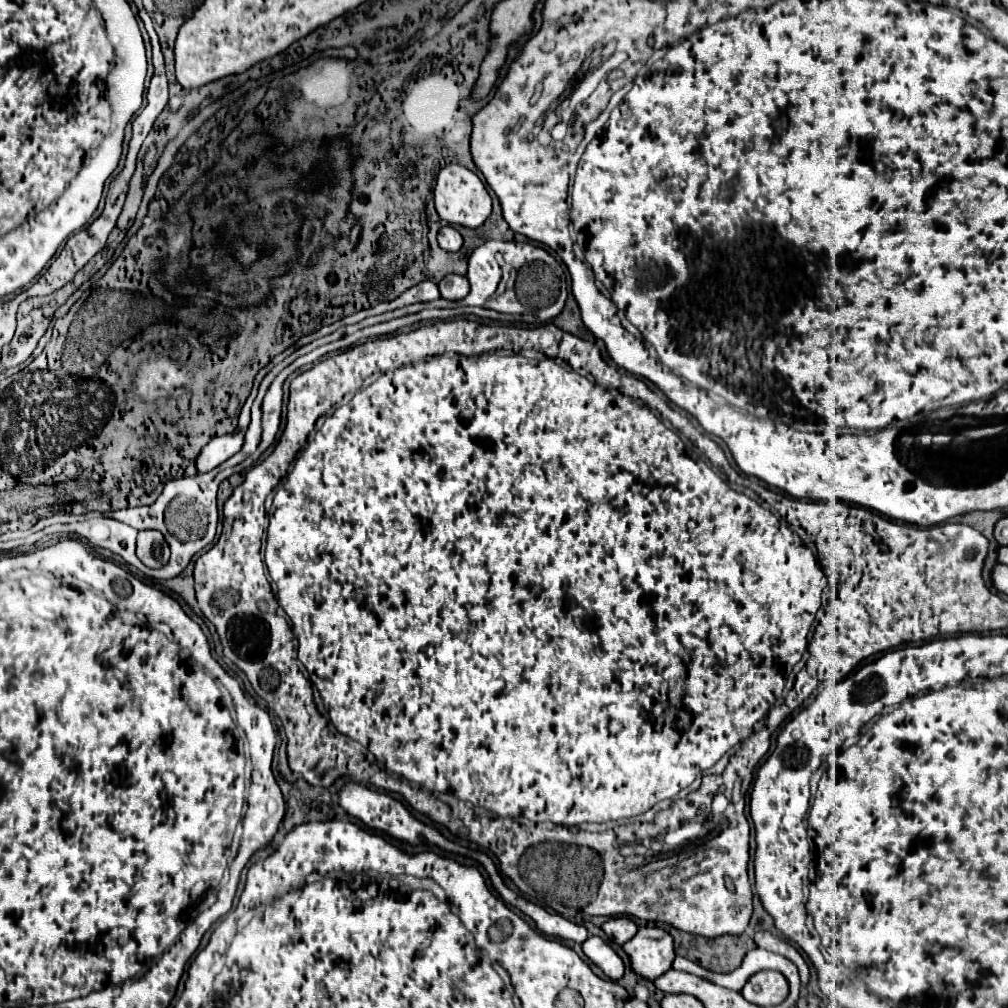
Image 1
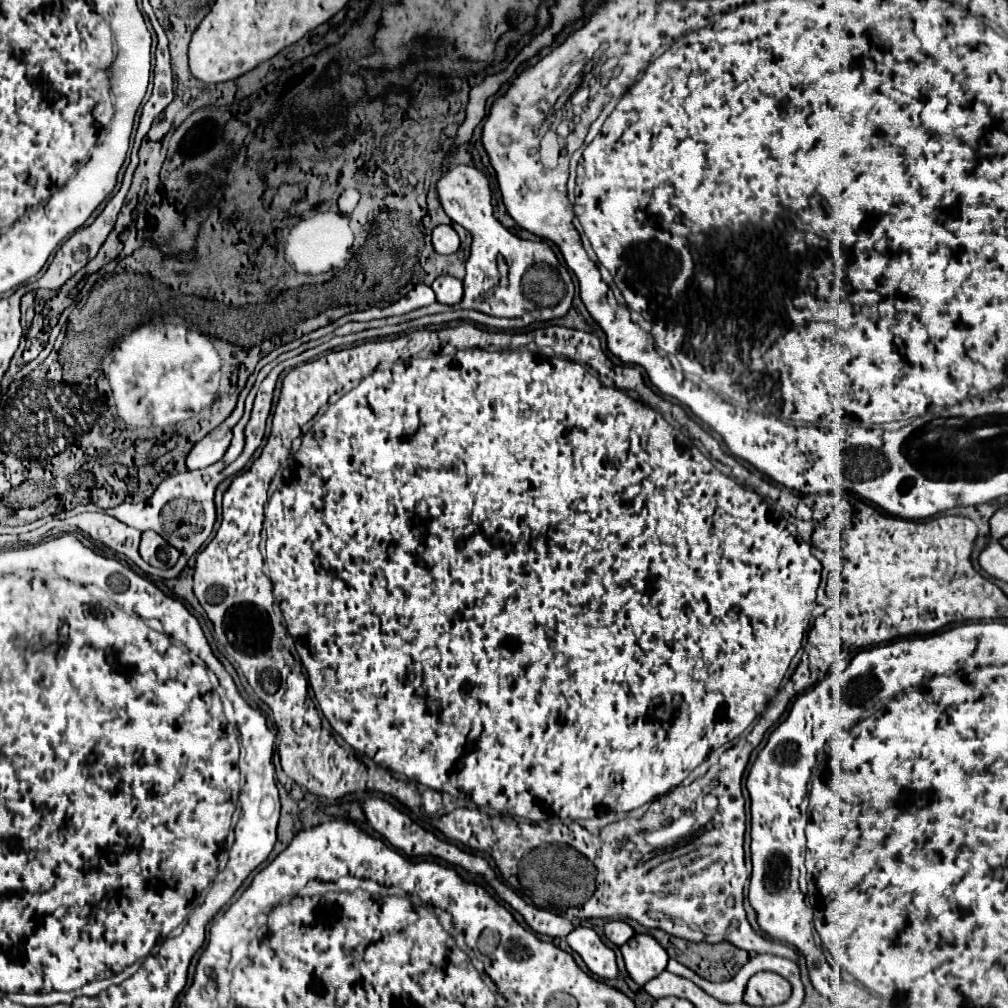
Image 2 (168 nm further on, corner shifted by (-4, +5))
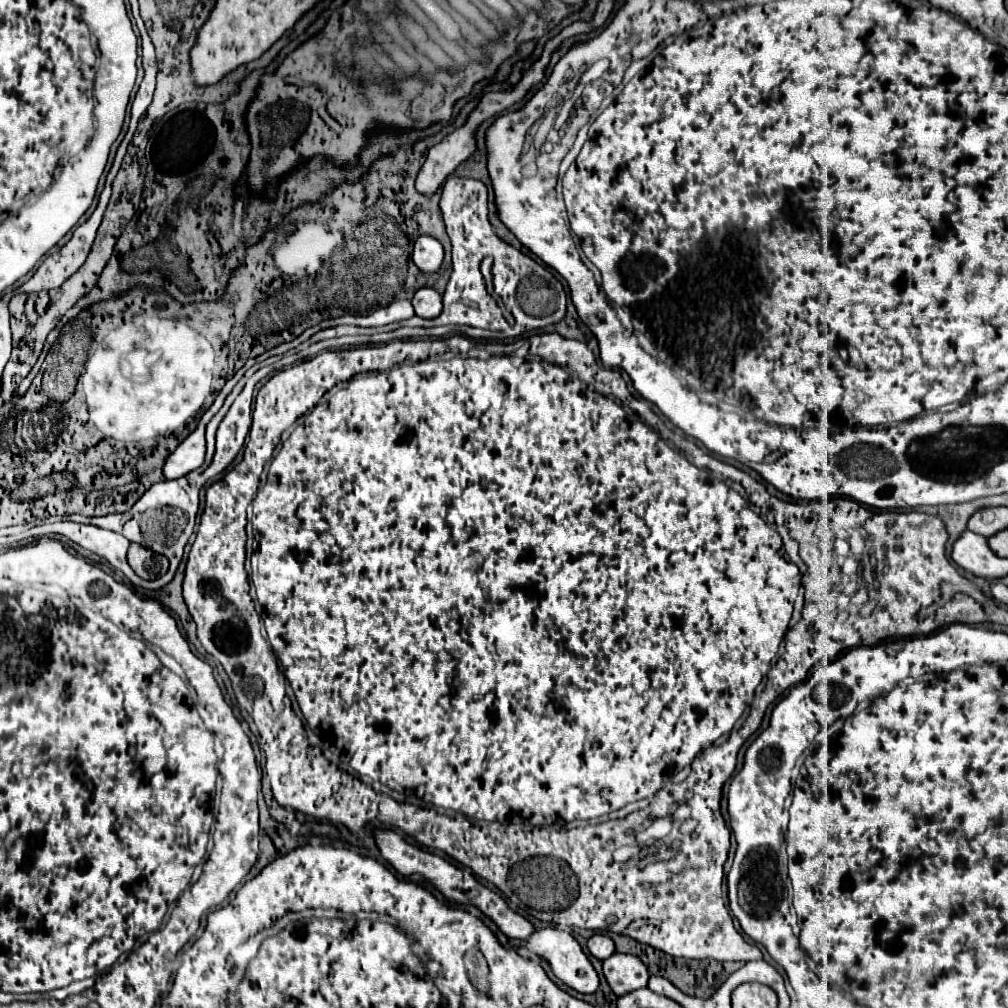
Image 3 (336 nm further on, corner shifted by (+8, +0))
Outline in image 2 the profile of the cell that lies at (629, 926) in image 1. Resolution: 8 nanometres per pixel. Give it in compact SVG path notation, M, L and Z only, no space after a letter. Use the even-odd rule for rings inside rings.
M613 920L613 922L607 922L607 924L605 924L605 936L607 936L615 946L621 946L621 944L625 944L625 942L633 936L633 928L631 928L627 922Z

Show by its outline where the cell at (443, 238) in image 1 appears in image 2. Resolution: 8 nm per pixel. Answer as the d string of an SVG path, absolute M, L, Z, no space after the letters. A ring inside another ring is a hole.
M437 226L431 234L431 242L433 242L433 248L437 254L455 254L459 250L459 236L457 232L453 230L453 226Z

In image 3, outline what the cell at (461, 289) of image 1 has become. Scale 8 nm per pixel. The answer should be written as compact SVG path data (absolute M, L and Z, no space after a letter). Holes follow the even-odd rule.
M431 287L419 289L411 299L411 303L415 305L415 315L425 319L433 319L443 311L443 297Z

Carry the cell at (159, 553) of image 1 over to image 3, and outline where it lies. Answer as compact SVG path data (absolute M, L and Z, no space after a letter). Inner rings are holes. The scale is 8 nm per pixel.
M131 543L131 547L129 547L127 561L133 567L133 571L143 579L157 579L157 577L165 575L169 569L167 557L163 557L143 545L135 545L135 543Z

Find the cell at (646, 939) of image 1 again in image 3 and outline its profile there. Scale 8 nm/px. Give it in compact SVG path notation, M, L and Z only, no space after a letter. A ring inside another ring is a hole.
M613 953L603 961L603 973L613 993L619 997L647 987L649 981L647 965L643 965L643 961L639 961L637 957L631 957L631 953Z

